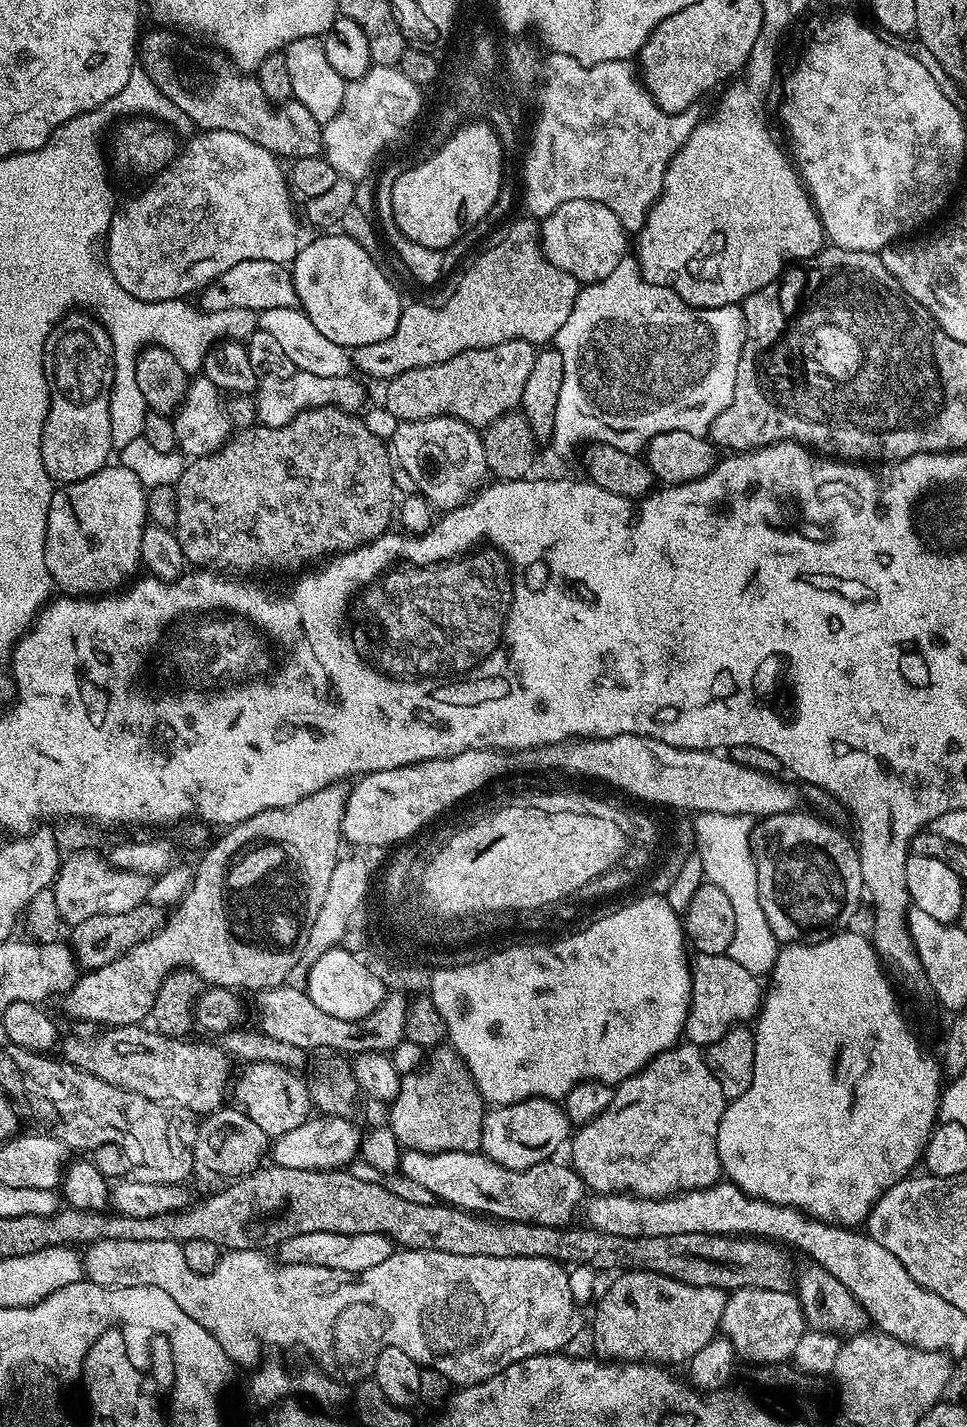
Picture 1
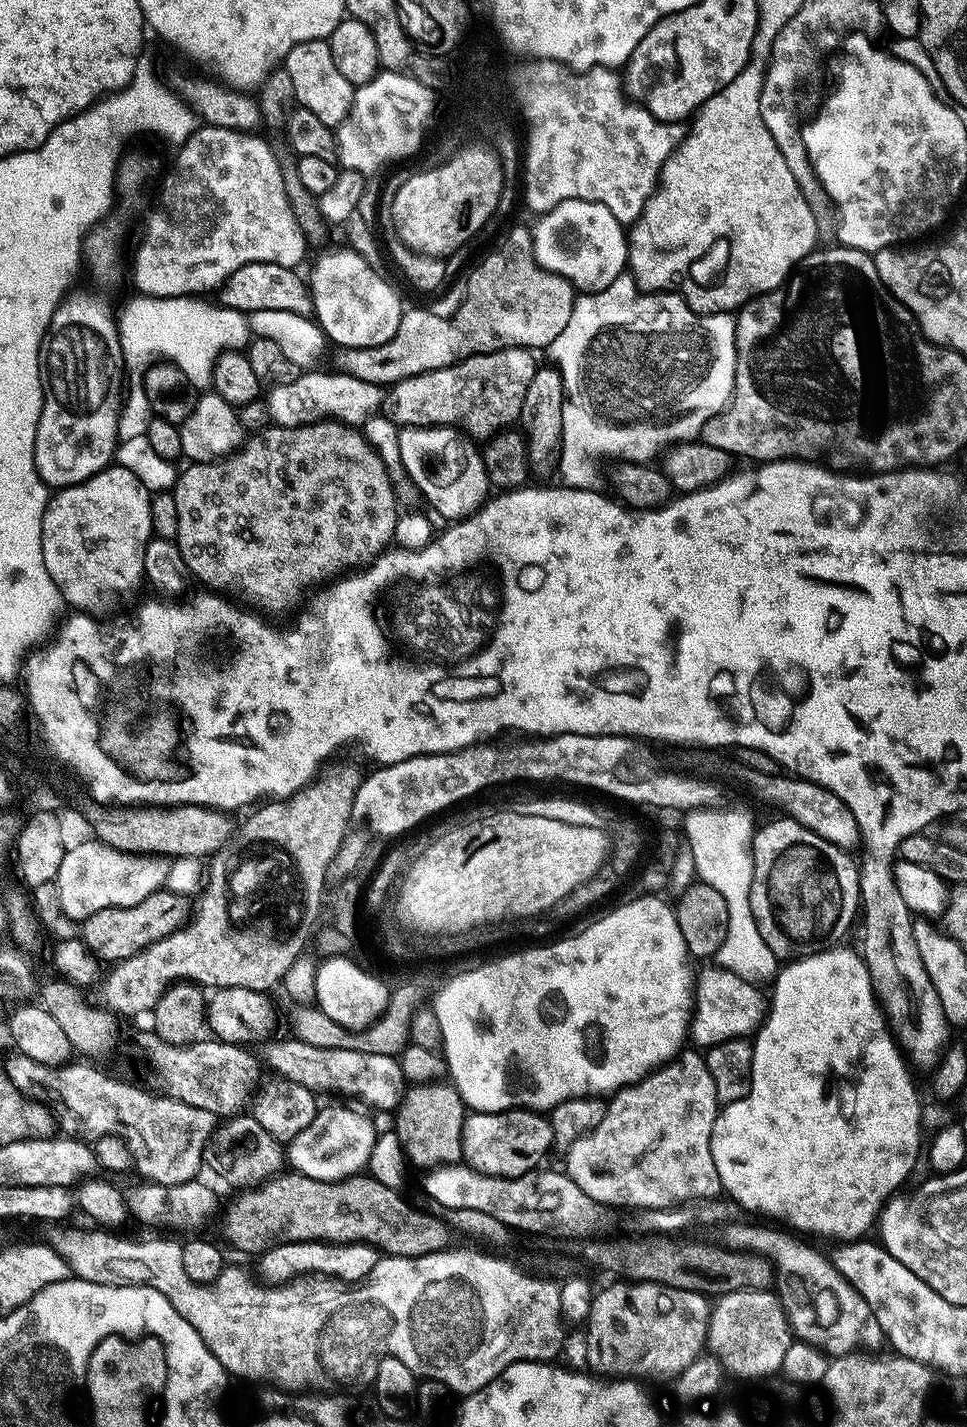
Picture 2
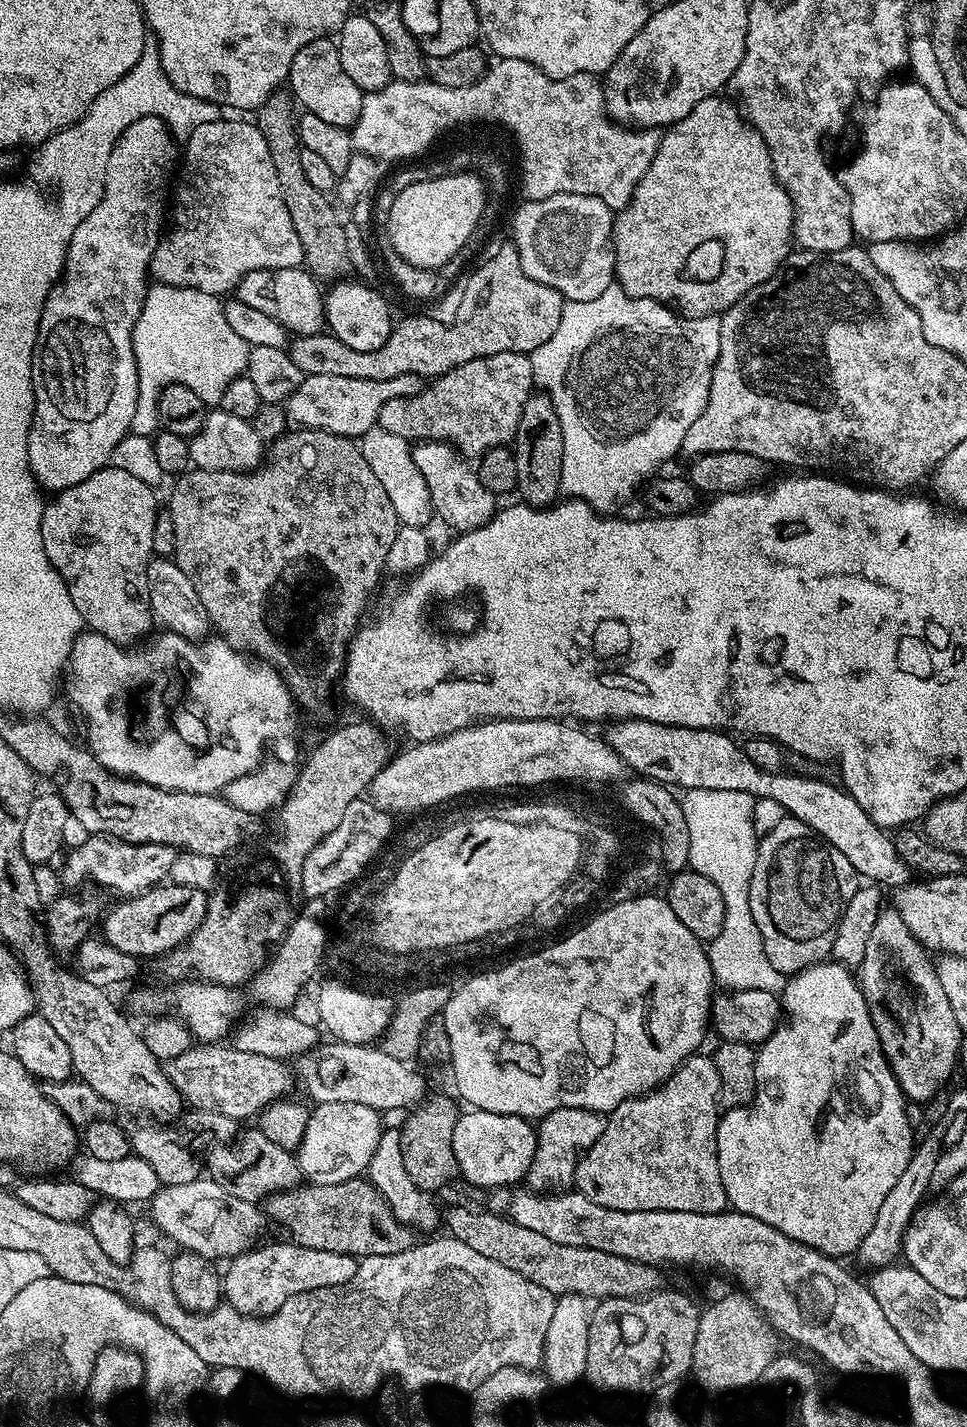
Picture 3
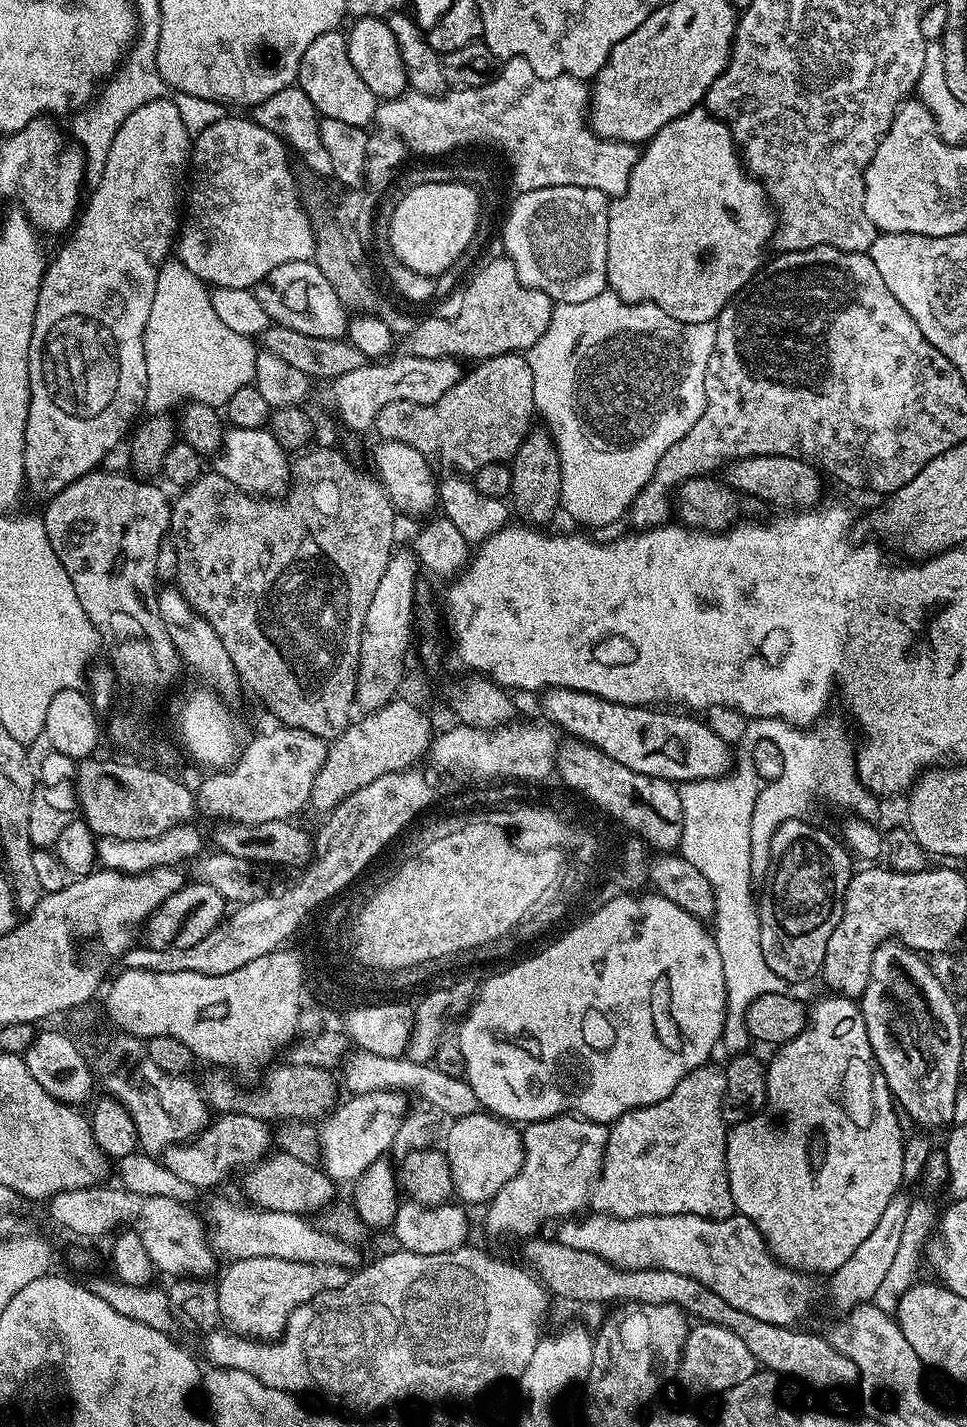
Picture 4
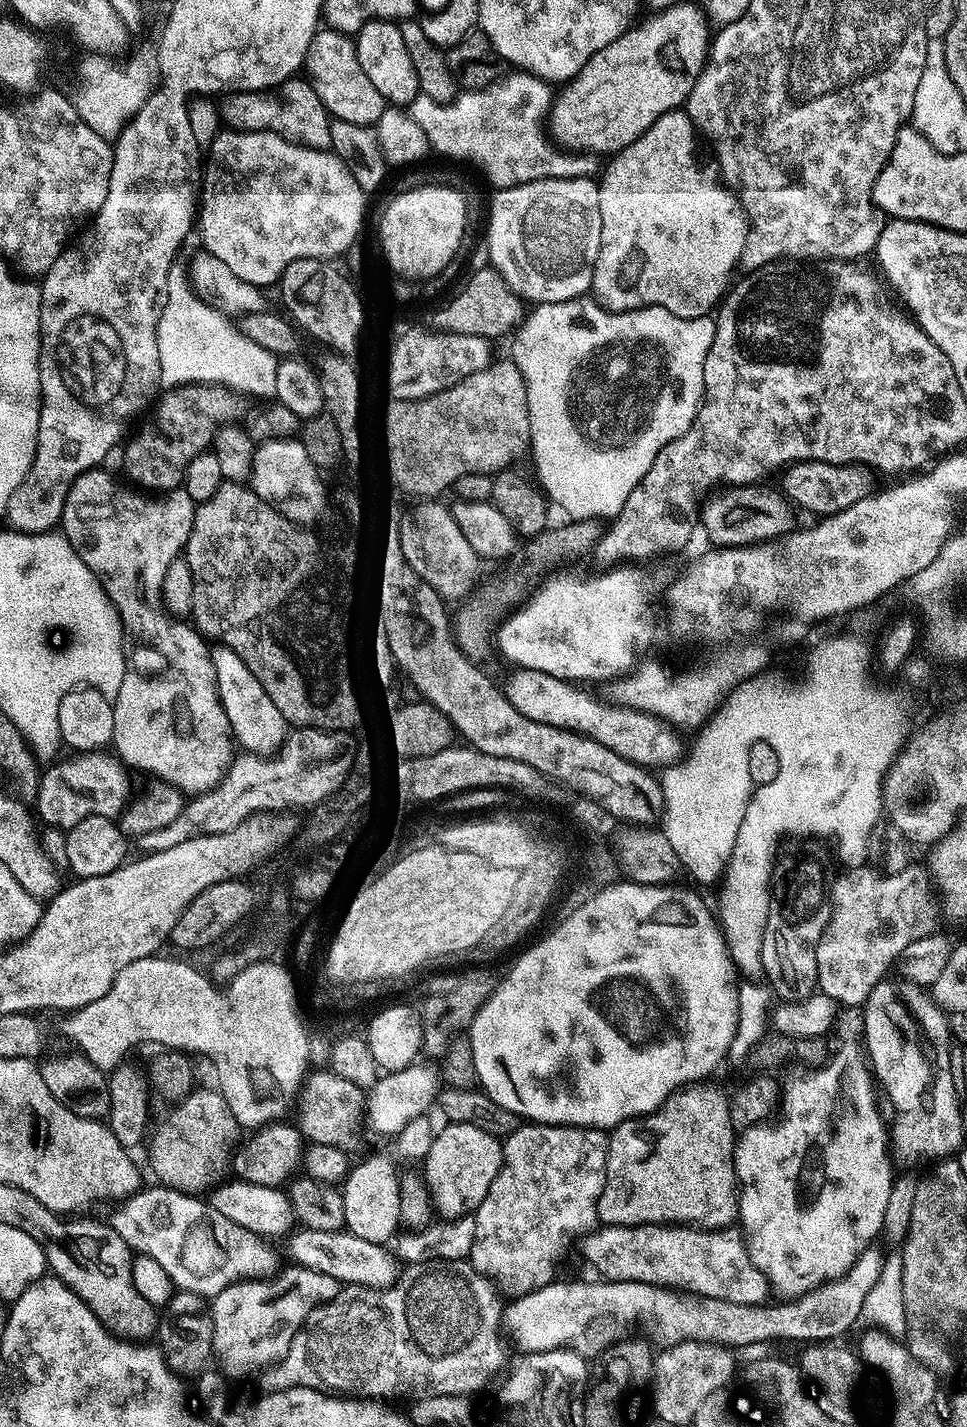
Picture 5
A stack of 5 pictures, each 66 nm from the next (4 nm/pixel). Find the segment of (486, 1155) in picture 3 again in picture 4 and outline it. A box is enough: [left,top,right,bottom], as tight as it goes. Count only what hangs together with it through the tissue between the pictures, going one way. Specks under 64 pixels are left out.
[442,1110,524,1205]

